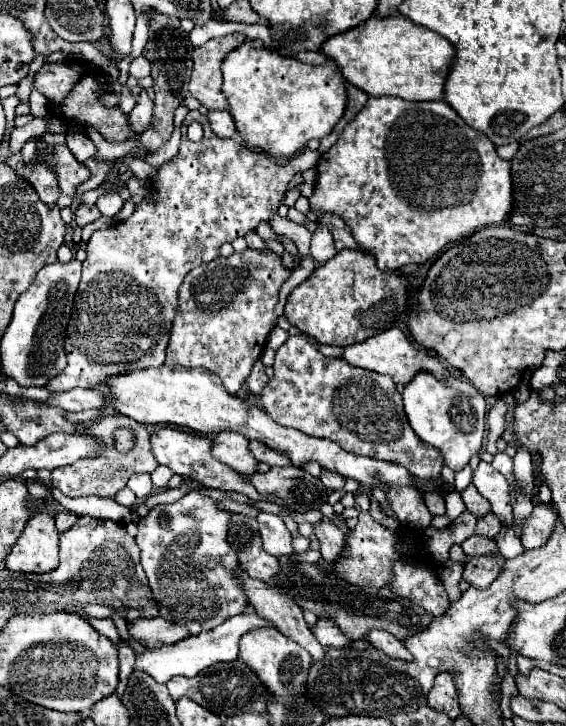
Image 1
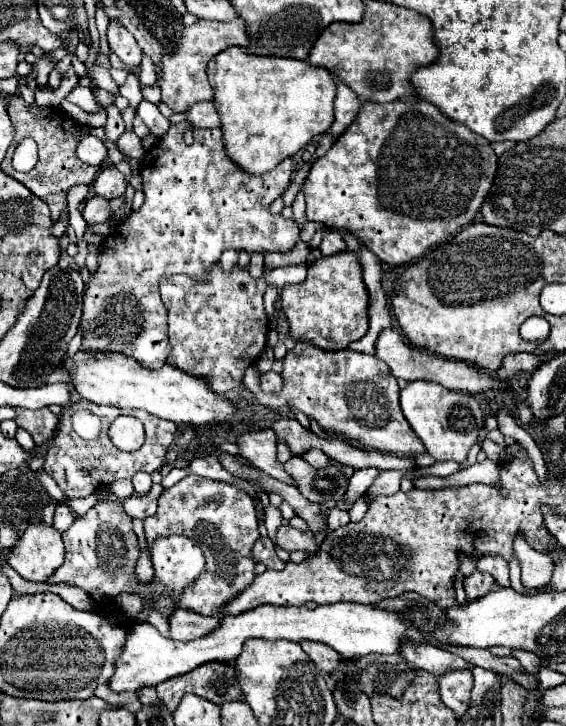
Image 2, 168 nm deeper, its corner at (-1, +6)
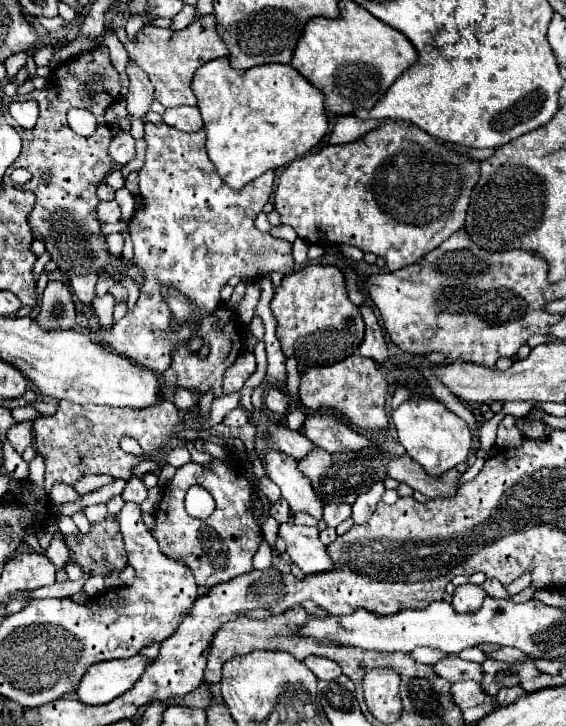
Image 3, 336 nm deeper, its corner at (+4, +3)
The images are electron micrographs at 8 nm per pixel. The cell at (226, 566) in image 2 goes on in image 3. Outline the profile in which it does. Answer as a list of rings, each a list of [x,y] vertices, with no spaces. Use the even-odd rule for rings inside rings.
[[[213,458],[209,464],[187,462],[177,468],[171,484],[163,492],[163,500],[155,512],[155,526],[151,530],[153,537],[159,542],[161,551],[175,560],[181,560],[189,566],[195,576],[197,586],[203,590],[213,588],[225,580],[233,580],[235,576],[247,574],[253,570],[251,560],[261,544],[261,532],[251,514],[251,494],[253,488],[237,470],[235,460],[217,460]],[[199,484],[209,494],[213,494],[217,508],[207,520],[195,520],[185,512],[183,498],[189,486]]]

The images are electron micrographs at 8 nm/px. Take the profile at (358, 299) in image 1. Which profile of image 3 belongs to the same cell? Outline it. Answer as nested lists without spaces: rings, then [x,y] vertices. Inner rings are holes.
[[[307,264],[285,276],[271,300],[271,310],[277,318],[277,338],[281,342],[281,350],[285,356],[295,356],[299,366],[329,366],[357,354],[365,334],[361,312],[349,300],[345,276],[335,266]]]

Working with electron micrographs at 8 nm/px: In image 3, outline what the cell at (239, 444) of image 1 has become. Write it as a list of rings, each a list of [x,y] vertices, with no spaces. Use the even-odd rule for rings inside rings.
[[[267,446],[263,450],[263,464],[267,468],[267,476],[281,488],[281,496],[289,502],[293,512],[307,512],[317,520],[321,518],[323,504],[311,490],[311,482],[295,470],[295,458],[287,458],[287,454]]]

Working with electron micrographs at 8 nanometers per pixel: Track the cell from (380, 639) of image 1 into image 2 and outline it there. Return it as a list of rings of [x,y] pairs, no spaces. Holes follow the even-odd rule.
[[[404,645],[400,653],[406,657],[408,663],[412,663],[412,667],[430,671],[436,677],[446,675],[448,671],[454,671],[454,669],[472,669],[472,663],[434,645],[420,645],[420,647]]]

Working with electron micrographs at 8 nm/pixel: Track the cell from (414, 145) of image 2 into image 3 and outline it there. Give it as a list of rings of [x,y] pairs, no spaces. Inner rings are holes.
[[[383,120],[379,124],[379,128],[367,132],[365,136],[347,142],[347,144],[337,144],[337,146],[325,146],[315,154],[307,154],[303,158],[293,160],[281,174],[277,180],[277,190],[275,190],[275,210],[279,210],[281,214],[281,224],[289,224],[295,228],[295,232],[299,234],[299,238],[303,236],[303,240],[311,242],[311,244],[349,244],[355,246],[363,252],[373,252],[375,256],[385,258],[387,268],[399,270],[403,266],[409,266],[413,262],[417,262],[419,258],[423,258],[427,252],[431,252],[435,246],[439,246],[443,240],[447,240],[451,234],[455,234],[457,230],[461,230],[465,226],[465,214],[469,208],[469,198],[471,198],[471,190],[475,188],[479,180],[479,162],[469,158],[467,154],[459,154],[457,150],[451,150],[451,146],[439,142],[435,136],[427,134],[425,130],[421,130],[419,126],[405,122],[405,120]]]

